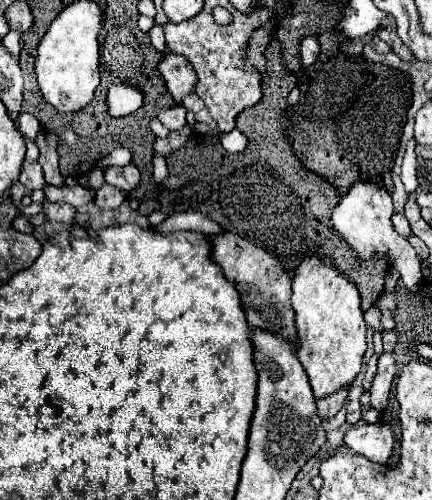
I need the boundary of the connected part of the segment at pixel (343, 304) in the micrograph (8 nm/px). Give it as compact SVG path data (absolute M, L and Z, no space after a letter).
M307 256L293 276L291 302L297 314L297 358L309 376L315 398L323 398L339 388L351 386L361 370L361 360L367 350L367 324L363 320L357 286L333 264L333 260Z

